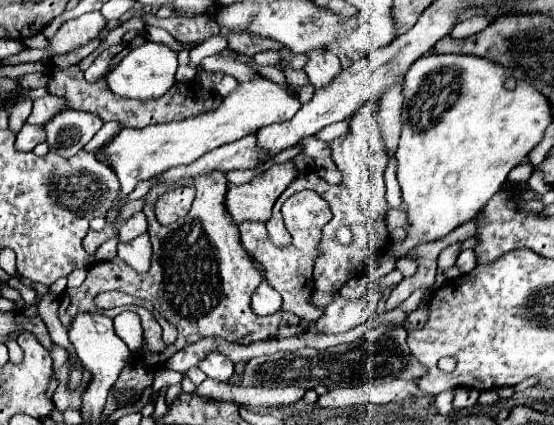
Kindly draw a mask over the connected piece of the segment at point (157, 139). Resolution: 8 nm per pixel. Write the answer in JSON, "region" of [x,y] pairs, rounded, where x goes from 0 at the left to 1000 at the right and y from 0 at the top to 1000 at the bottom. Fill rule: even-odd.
{"region":[[[473,179],[437,193],[430,212],[412,221],[397,254],[375,268],[361,268],[350,278],[336,278],[329,287],[303,287],[303,292],[278,292],[264,301],[224,301],[213,320],[195,329],[188,344],[181,344],[181,362],[188,362],[195,391],[206,400],[213,424],[220,428],[217,461],[224,466],[242,447],[242,438],[256,424],[267,424],[282,409],[292,409],[296,400],[325,386],[347,386],[372,358],[433,329],[444,315],[466,311],[473,296],[495,292],[495,287],[516,287],[542,259],[538,231],[527,231],[523,216]]]}

